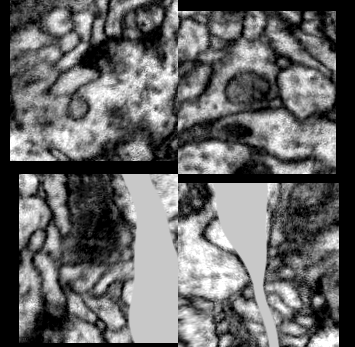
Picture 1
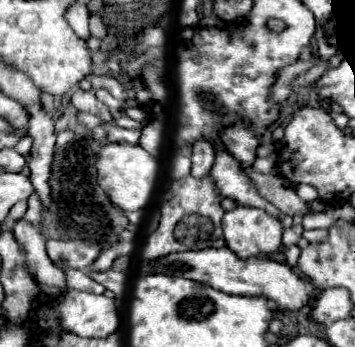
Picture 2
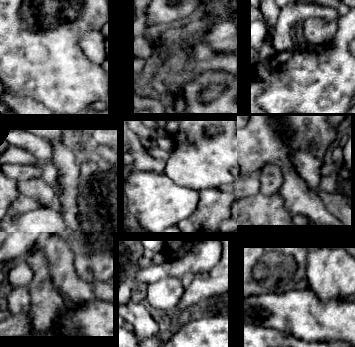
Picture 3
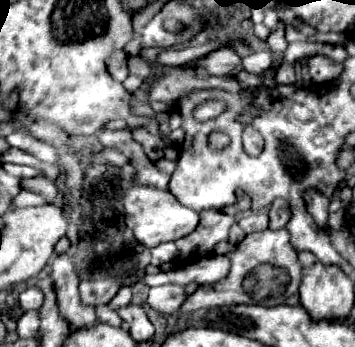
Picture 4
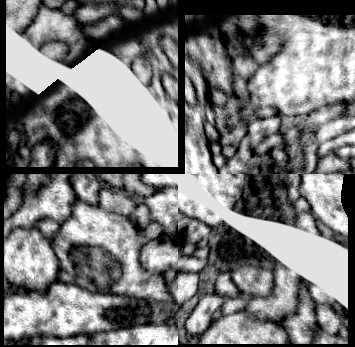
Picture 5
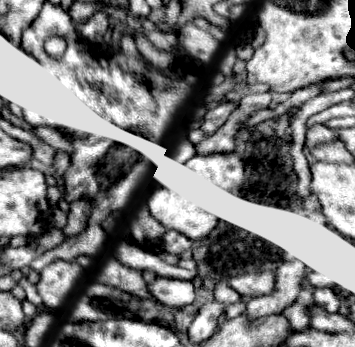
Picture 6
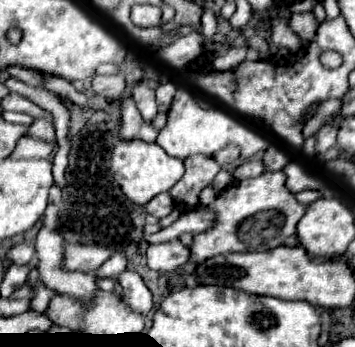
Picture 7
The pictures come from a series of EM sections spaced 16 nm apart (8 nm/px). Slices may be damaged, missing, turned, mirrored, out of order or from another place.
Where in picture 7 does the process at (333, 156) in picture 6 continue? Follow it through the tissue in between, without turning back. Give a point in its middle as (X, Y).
(27, 149)

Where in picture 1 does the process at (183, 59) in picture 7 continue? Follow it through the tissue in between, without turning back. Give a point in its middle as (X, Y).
(58, 22)

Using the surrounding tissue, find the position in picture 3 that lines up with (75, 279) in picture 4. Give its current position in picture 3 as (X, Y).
(68, 256)

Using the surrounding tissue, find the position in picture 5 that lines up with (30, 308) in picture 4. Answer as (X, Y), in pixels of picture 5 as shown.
(326, 303)

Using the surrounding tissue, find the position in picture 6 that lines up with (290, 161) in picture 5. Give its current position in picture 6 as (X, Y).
(279, 135)

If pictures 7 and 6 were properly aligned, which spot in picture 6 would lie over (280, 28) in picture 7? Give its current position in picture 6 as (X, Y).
(101, 15)

